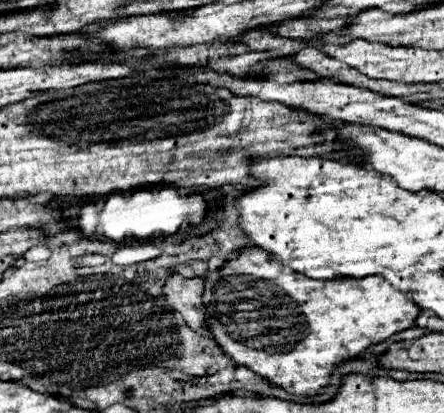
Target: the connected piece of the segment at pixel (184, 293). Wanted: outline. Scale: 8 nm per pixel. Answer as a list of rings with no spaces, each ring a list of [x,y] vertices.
[[[172,275],[166,281],[164,297],[168,297],[170,305],[184,317],[186,325],[194,331],[206,327],[206,311],[204,311],[204,279],[184,279],[182,275]]]

